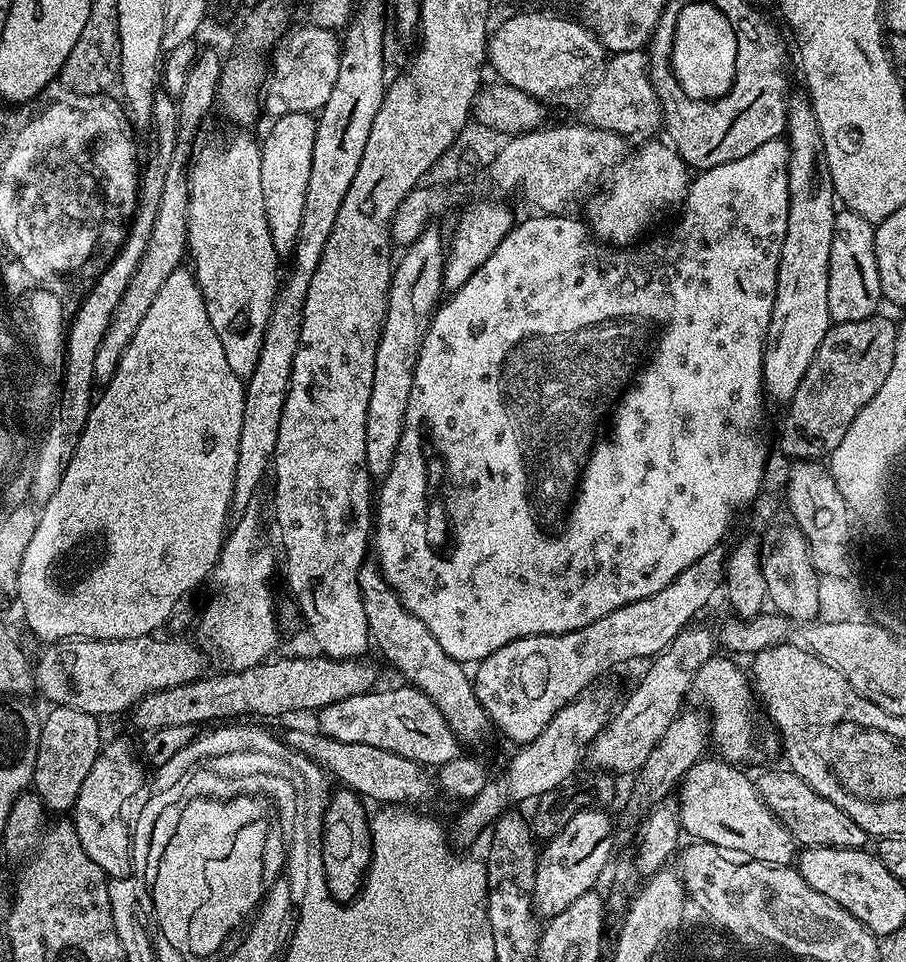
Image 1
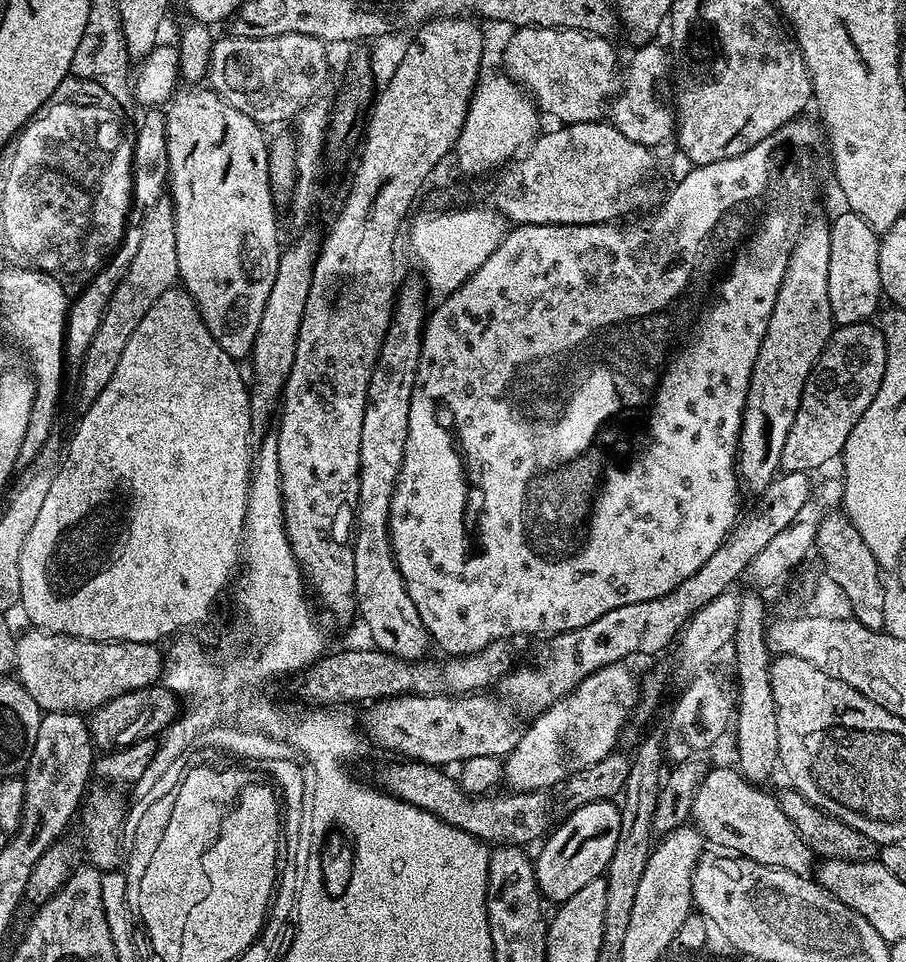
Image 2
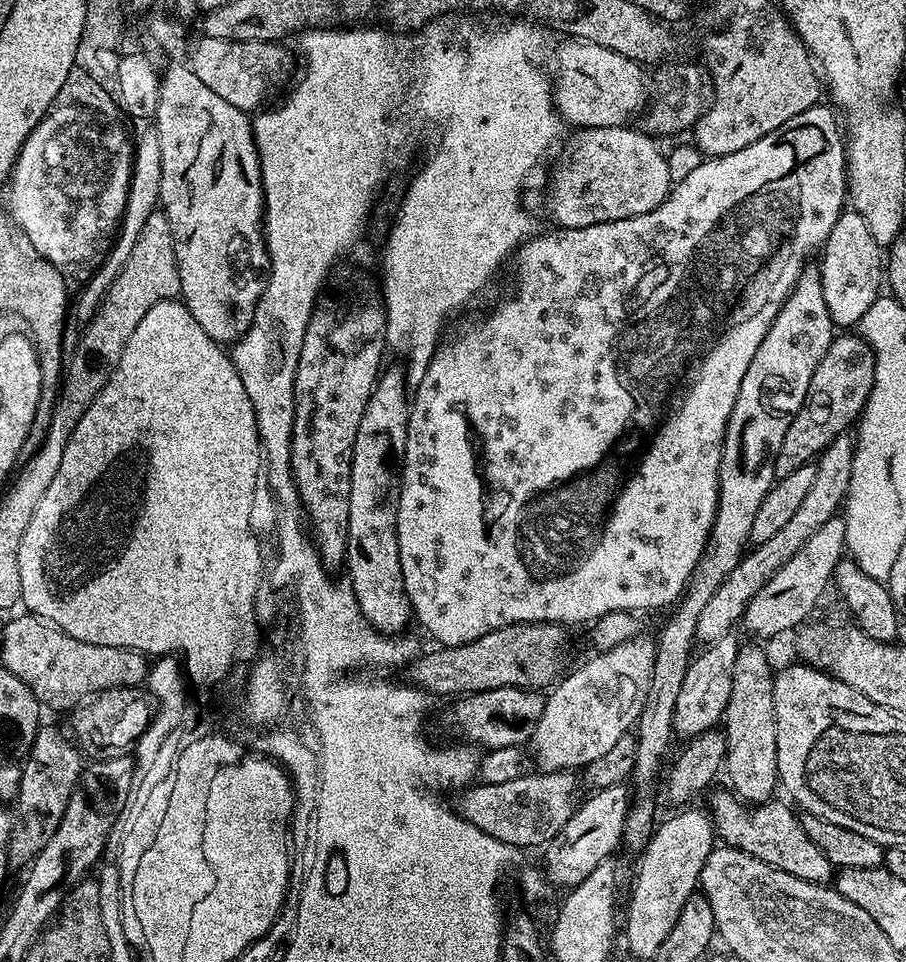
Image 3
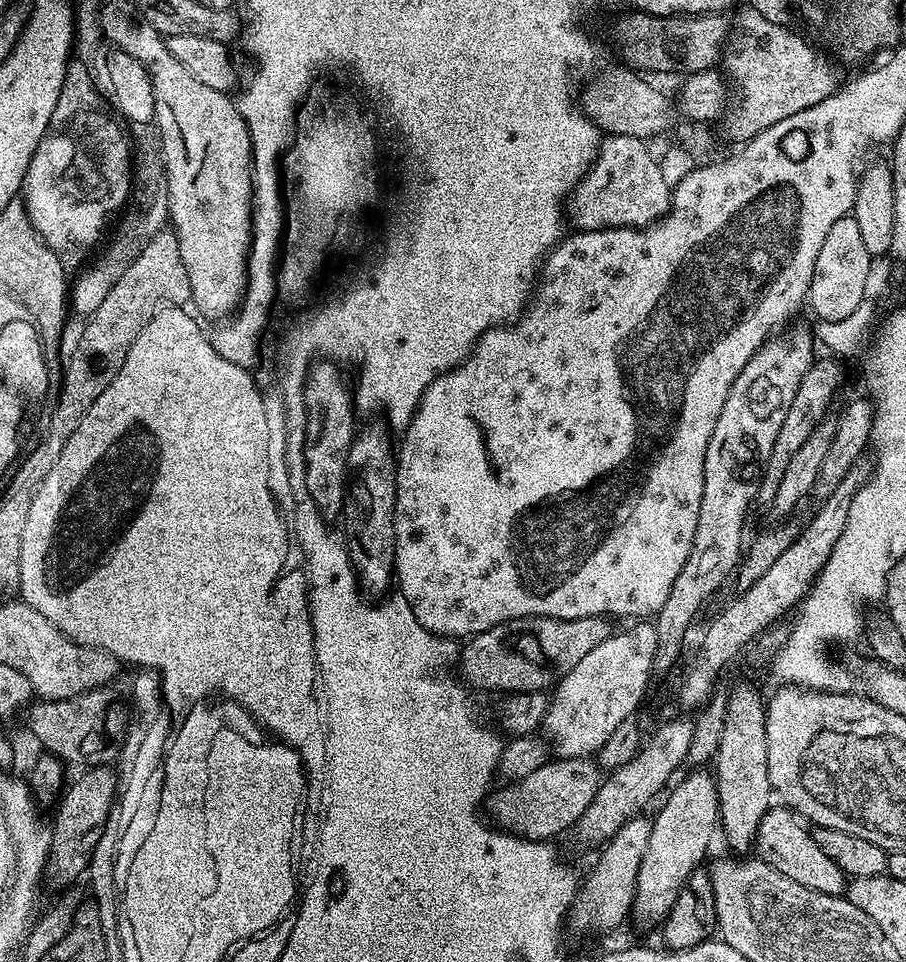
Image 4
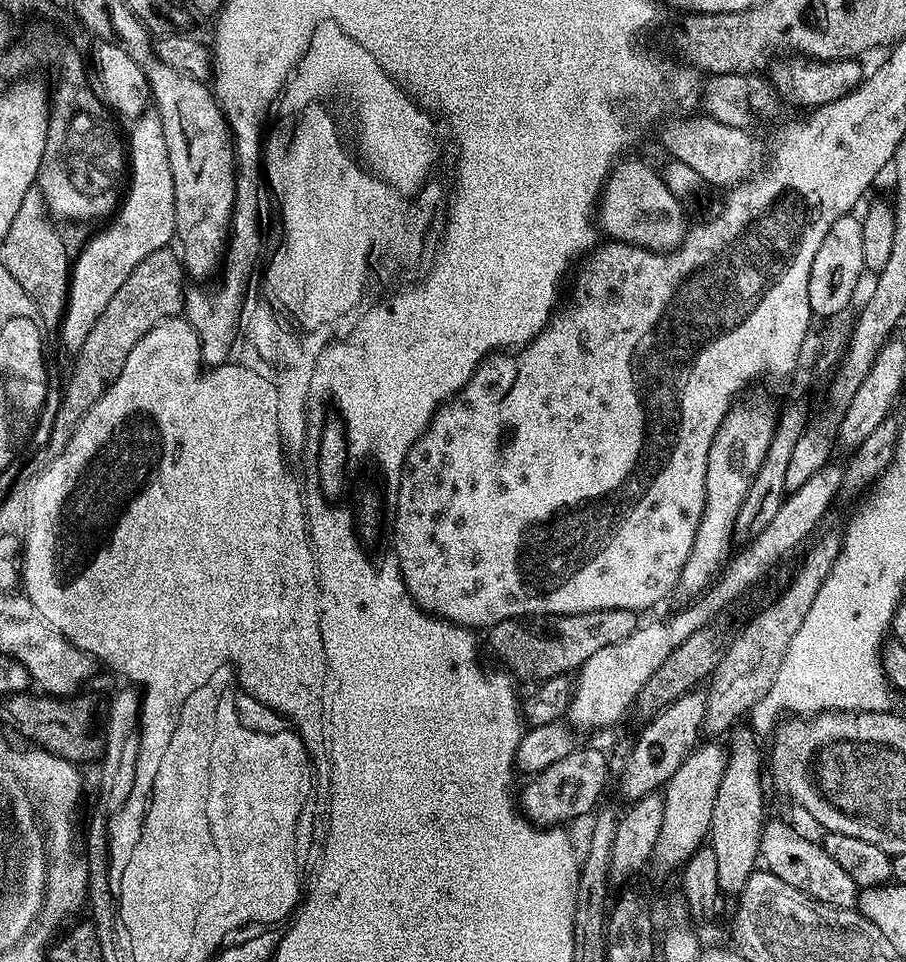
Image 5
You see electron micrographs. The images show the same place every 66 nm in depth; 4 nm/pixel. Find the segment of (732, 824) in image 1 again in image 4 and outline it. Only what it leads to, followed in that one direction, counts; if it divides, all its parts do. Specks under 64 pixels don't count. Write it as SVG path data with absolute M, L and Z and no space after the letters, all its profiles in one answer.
M787 806L769 808L758 826L754 852L759 859L765 860L774 870L778 870L778 874L794 878L798 886L806 886L818 894L845 895L844 872L838 870L838 865L818 847L818 842L814 842L809 825Z

